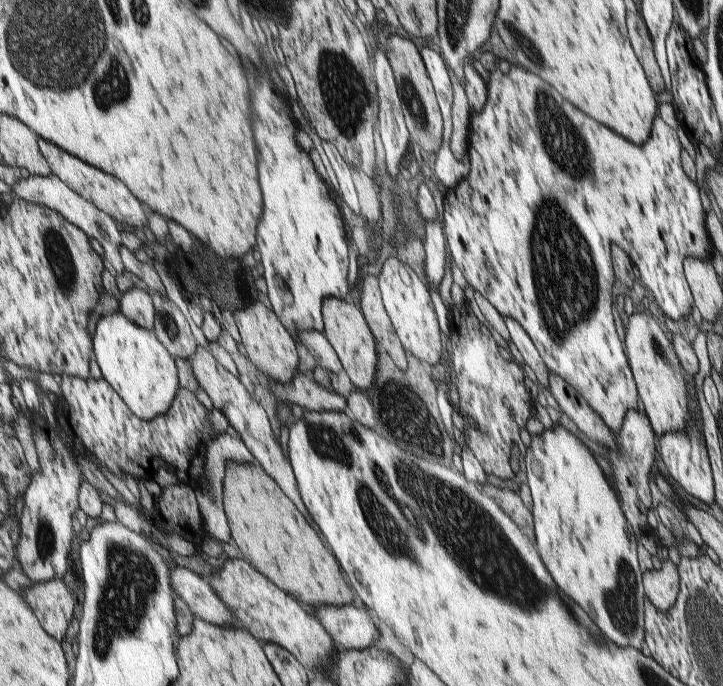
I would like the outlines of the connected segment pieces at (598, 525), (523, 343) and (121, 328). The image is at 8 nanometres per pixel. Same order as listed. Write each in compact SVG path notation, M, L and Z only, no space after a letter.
M559 425L554 429L546 429L539 436L531 437L532 442L524 452L526 484L533 501L531 514L535 545L544 567L552 578L556 578L555 584L560 586L560 590L564 590L564 594L568 594L578 606L584 606L584 610L588 610L588 614L596 618L596 626L600 626L600 630L608 634L608 640L646 652L646 599L642 572L636 560L638 538L623 514L618 494L614 494L614 490L606 482L600 466L585 444L566 428Z
M504 318L504 324L508 326L508 332L510 332L510 336L512 336L512 342L516 344L516 348L518 348L520 354L522 354L522 358L526 360L526 364L528 364L528 367L534 372L538 383L541 384L544 389L548 389L550 372L544 365L542 356L540 356L538 350L534 347L526 330L524 330L520 322L517 322L514 318Z
M120 310L101 318L94 340L103 376L135 414L150 421L173 408L182 386L178 358L162 343L155 329L136 323Z

